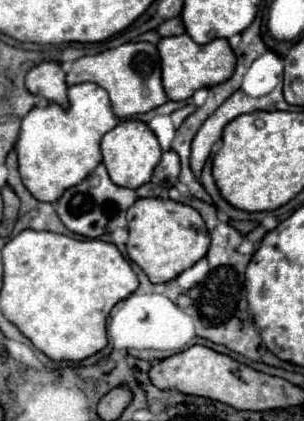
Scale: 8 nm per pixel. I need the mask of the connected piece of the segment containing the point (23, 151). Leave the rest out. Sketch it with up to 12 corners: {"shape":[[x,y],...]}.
{"shape":[[108,92],[34,106],[16,142],[36,200],[56,202],[102,162]]}

